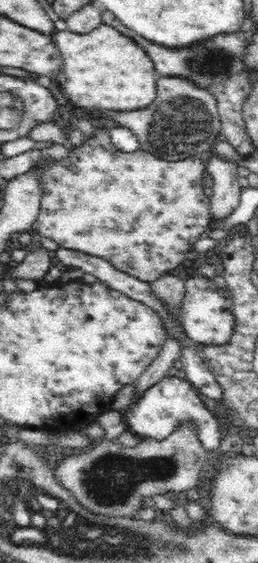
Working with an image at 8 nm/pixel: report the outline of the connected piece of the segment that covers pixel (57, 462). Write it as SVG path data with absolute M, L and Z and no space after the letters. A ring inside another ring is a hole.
M106 409L97 418L99 426L104 428L104 438L96 440L91 447L84 450L60 450L52 462L51 469L60 486L71 492L76 503L89 513L99 517L138 519L137 512L144 508L142 507L143 503L141 503L144 497L162 495L169 491L186 491L196 487L204 463L212 460L212 453L204 448L199 441L194 428L196 426L195 421L182 422L172 435L162 442L144 438L144 441L138 447L127 447L127 445L118 442L120 421L123 419L121 413Z

